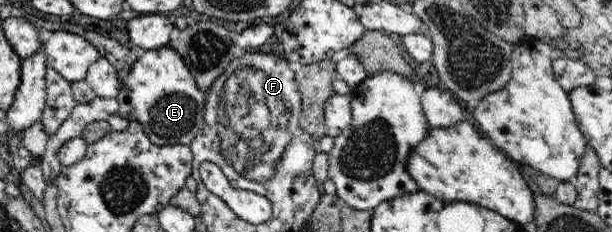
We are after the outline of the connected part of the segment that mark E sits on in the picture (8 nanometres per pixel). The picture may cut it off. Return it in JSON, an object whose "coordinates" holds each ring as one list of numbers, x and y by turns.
{"coordinates":[[168,45,158,50,144,51,132,64,129,74,122,78,116,99,119,105,117,114,129,123,139,122,143,127,143,133,147,135,151,143,157,146,189,145,194,136,197,136,199,130,203,128,205,92,198,87,183,57]]}

